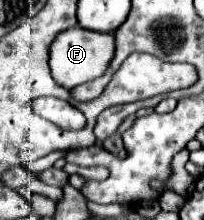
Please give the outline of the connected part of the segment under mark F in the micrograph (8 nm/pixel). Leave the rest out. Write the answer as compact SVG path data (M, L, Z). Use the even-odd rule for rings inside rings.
M73 26L69 30L63 30L57 34L57 38L51 42L49 48L49 66L51 66L51 76L57 84L65 86L67 90L79 86L81 82L89 82L99 78L115 52L115 38L113 34L101 34L101 32L89 32L81 26Z

